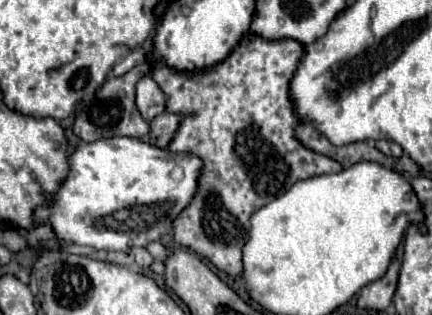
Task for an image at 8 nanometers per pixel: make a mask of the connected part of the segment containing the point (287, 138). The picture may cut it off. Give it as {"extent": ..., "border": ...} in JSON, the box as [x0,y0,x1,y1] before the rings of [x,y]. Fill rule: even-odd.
{"extent":[152,33,342,277],"border":[[[248,33],[238,47],[212,69],[198,73],[176,73],[170,67],[158,67],[152,71],[154,81],[168,97],[166,111],[192,113],[192,117],[182,121],[168,149],[188,151],[204,159],[198,193],[192,205],[174,221],[174,241],[180,247],[192,249],[232,277],[242,275],[242,247],[250,233],[250,219],[258,207],[264,207],[276,199],[276,195],[286,193],[300,179],[342,171],[338,161],[302,147],[302,143],[298,143],[294,137],[294,129],[300,125],[300,119],[294,111],[294,101],[290,99],[290,79],[294,77],[302,55],[304,45],[294,39],[266,41],[260,35]]]}

